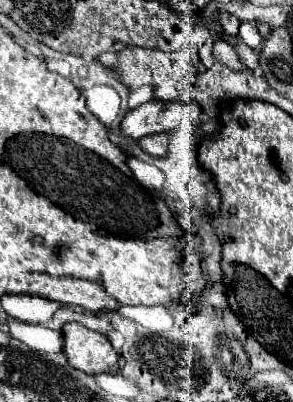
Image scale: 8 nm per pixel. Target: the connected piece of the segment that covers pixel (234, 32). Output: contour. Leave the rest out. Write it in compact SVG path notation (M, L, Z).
M221 13L219 19L221 19L221 25L223 25L223 29L225 29L227 35L231 35L231 37L237 37L237 35L239 35L239 25L241 25L241 21L239 21L235 15Z

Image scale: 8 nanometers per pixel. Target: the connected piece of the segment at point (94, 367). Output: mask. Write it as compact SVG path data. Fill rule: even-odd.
M65 323L63 329L63 353L71 367L85 373L117 373L117 353L109 339L97 331L87 329L81 323Z

